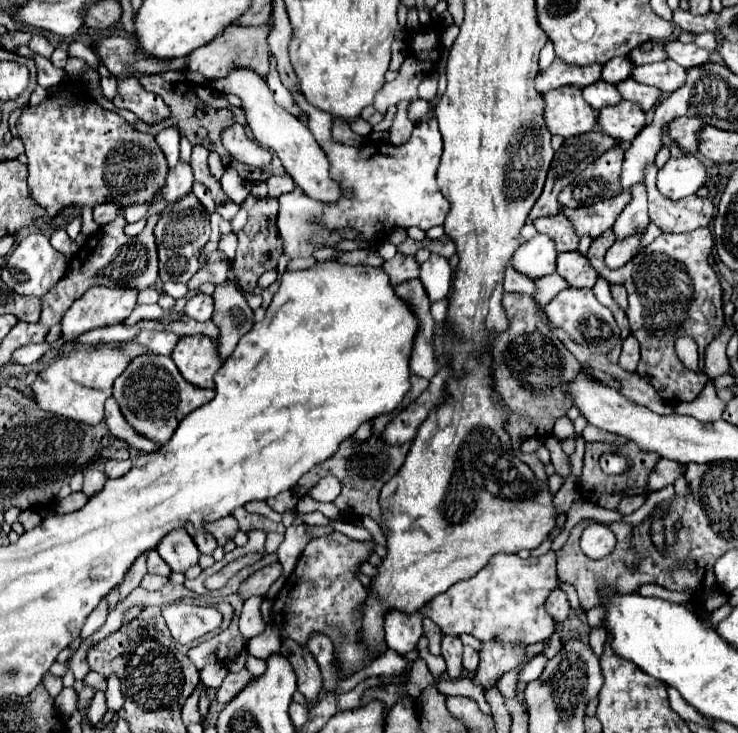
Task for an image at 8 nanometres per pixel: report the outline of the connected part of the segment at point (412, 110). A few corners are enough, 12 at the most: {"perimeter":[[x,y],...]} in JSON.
{"perimeter":[[422,99],[410,103],[408,119],[418,123],[430,113],[428,101]]}

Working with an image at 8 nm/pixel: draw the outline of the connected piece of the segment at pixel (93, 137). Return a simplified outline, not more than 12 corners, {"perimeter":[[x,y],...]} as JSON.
{"perimeter":[[80,79],[26,107],[32,199],[152,201],[168,175],[154,135]]}

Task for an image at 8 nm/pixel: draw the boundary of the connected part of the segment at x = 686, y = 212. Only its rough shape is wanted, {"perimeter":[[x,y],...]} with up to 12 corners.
{"perimeter":[[655,163],[645,171],[650,221],[664,233],[708,227],[714,205],[696,195],[680,201],[656,189]]}

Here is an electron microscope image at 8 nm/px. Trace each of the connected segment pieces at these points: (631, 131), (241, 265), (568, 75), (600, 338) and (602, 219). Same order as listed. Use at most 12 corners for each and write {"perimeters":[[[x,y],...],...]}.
{"perimeters":[[[632,101],[600,109],[598,129],[632,141],[646,113]],[[248,195],[234,275],[250,293],[284,253],[278,199]],[[564,65],[538,73],[536,87],[546,93],[564,85],[588,87],[602,79],[602,65]],[[564,289],[546,315],[576,343],[608,353],[614,315],[592,289]],[[630,189],[614,199],[564,209],[578,235],[594,239],[608,231],[624,205]]]}

